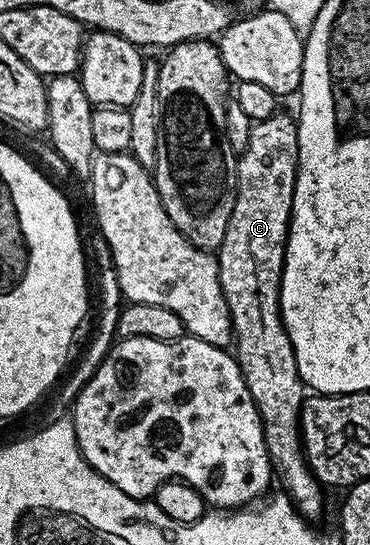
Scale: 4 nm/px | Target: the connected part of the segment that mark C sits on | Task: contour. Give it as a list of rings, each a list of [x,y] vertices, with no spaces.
[[[284,110],[274,112],[271,118],[259,120],[253,124],[251,130],[251,138],[247,142],[247,150],[243,150],[237,158],[237,197],[235,198],[235,210],[231,210],[231,222],[227,222],[227,234],[223,234],[223,242],[220,248],[216,249],[217,257],[217,273],[219,274],[219,282],[223,286],[223,298],[227,298],[227,306],[231,314],[231,322],[233,323],[233,338],[235,341],[235,359],[237,365],[241,367],[243,378],[247,382],[247,390],[251,394],[251,398],[255,402],[255,406],[259,410],[259,418],[263,426],[263,434],[265,435],[265,445],[269,451],[269,463],[273,466],[276,479],[281,479],[284,495],[289,497],[289,501],[296,508],[300,516],[305,517],[306,521],[317,522],[321,515],[325,512],[325,492],[326,489],[317,481],[315,474],[309,469],[308,462],[305,461],[305,447],[301,444],[301,407],[305,405],[307,399],[307,389],[301,383],[301,375],[297,369],[295,362],[295,350],[291,346],[291,338],[287,334],[287,330],[281,321],[281,275],[283,274],[283,266],[285,265],[285,243],[289,237],[289,219],[291,218],[291,206],[293,205],[293,195],[295,194],[295,178],[297,177],[297,159],[299,158],[299,142],[297,141],[297,120],[289,117]]]

